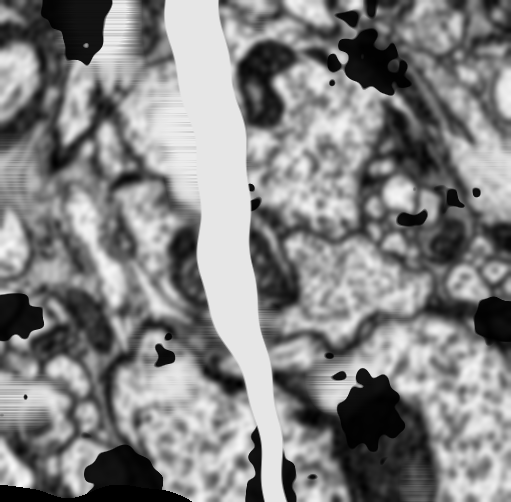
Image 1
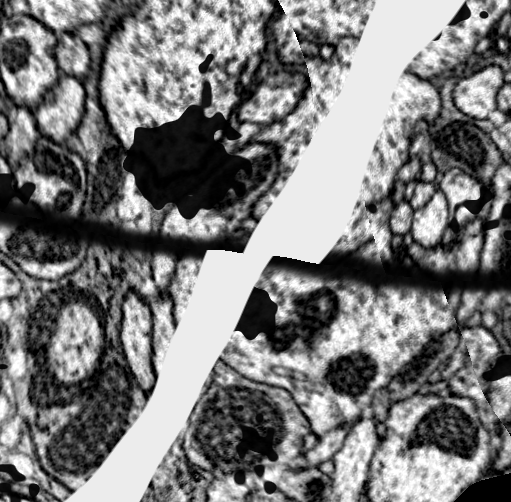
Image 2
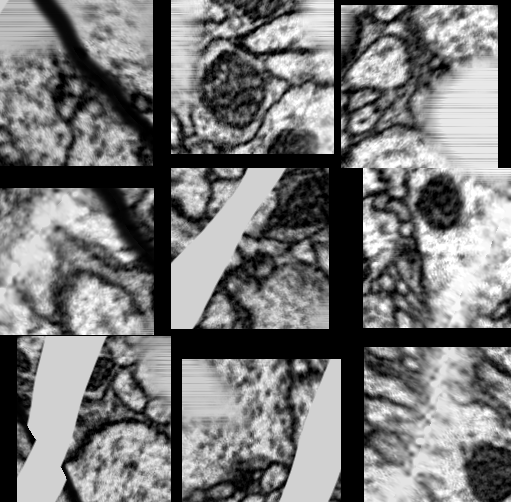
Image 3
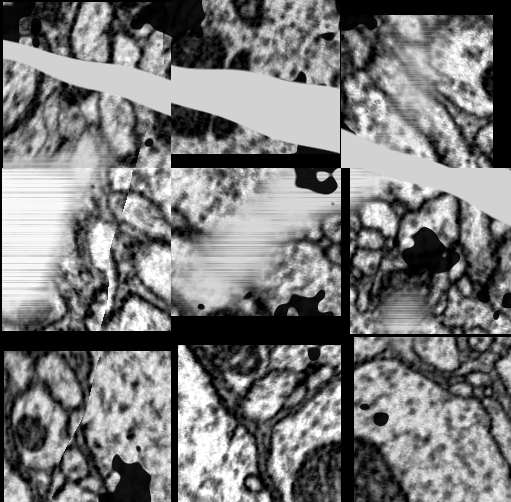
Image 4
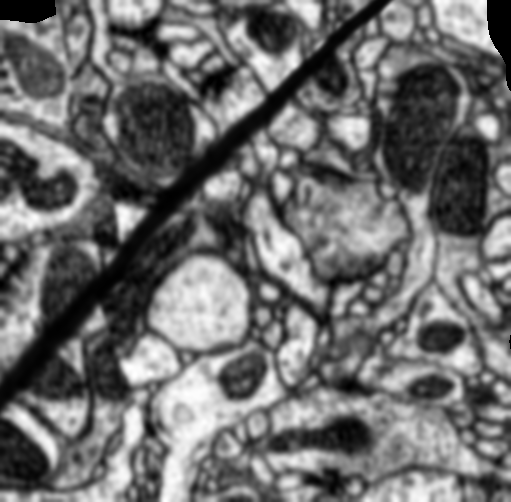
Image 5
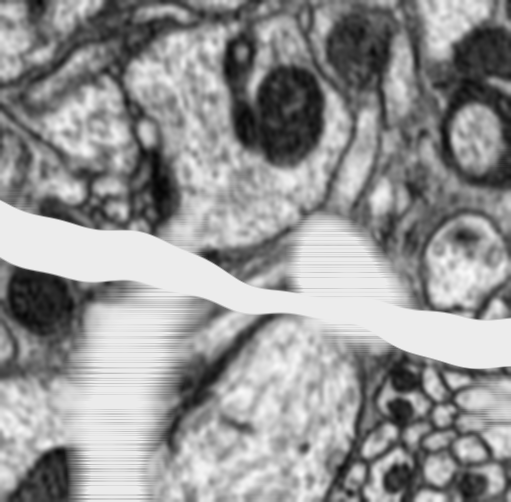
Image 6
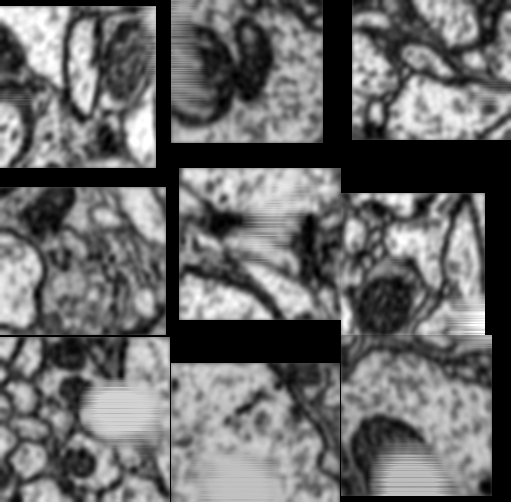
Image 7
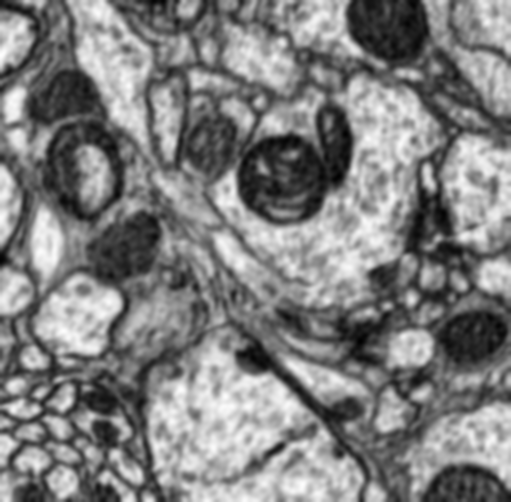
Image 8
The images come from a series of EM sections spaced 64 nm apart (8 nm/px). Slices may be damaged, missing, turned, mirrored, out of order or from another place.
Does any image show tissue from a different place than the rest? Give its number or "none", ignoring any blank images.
5

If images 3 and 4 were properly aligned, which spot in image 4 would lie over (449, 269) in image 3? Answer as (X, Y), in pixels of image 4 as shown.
(292, 15)

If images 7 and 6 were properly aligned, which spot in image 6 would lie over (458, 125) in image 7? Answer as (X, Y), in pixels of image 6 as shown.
(58, 127)

